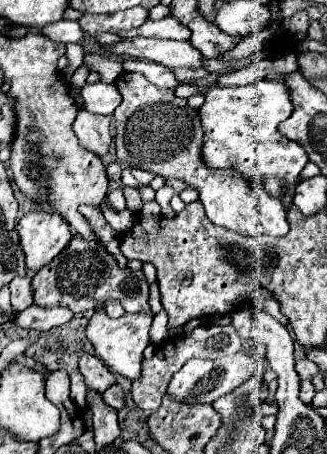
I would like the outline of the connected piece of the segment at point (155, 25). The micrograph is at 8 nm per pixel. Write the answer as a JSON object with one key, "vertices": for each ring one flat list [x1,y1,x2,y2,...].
{"vertices":[[173,16,161,20,147,20,141,28,121,32,121,36,143,36,143,38,165,38,165,40,189,40,189,28]]}

